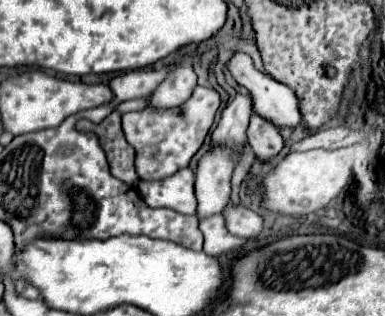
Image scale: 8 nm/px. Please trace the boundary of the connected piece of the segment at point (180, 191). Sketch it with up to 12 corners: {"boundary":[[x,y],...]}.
{"boundary":[[190,167],[162,181],[138,181],[150,207],[196,213]]}

